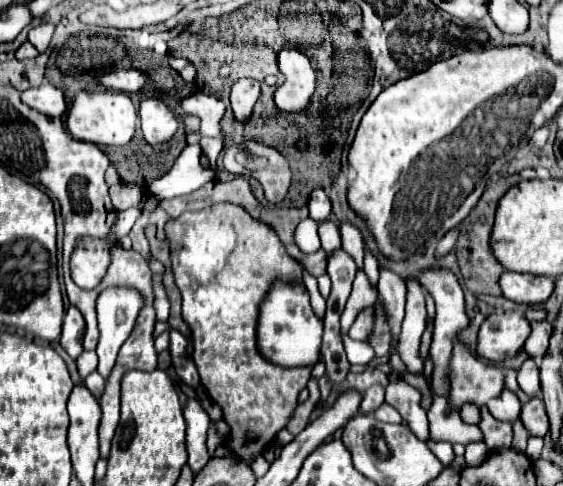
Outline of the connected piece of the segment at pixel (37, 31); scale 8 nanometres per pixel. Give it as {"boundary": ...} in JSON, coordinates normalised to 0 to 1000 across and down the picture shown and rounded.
{"boundary":[[[75,47],[75,51],[53,60],[53,68],[50,68],[50,84],[53,84],[71,109],[78,109],[82,97],[85,97],[85,88],[89,88],[89,80],[92,80],[92,68],[96,68],[96,51],[89,51],[89,47]]]}

